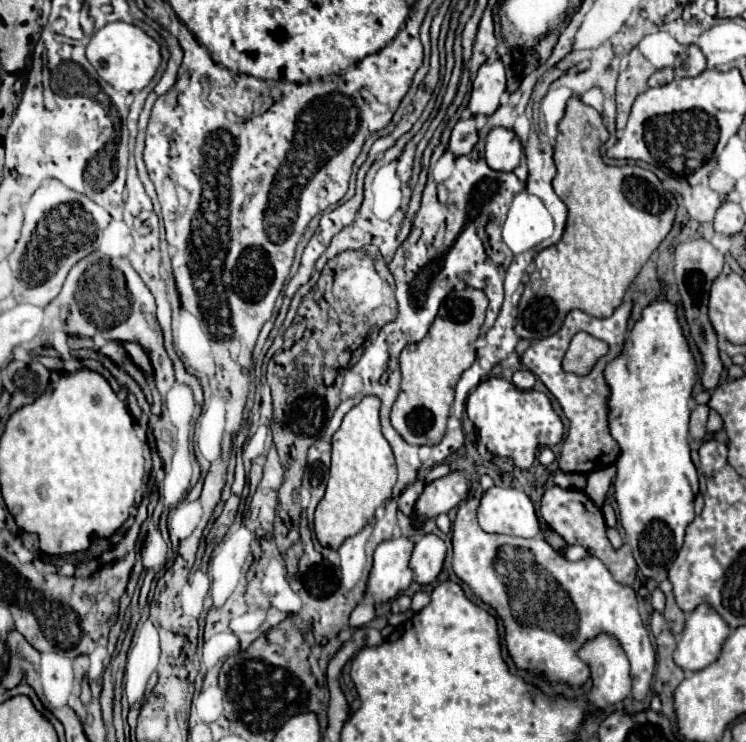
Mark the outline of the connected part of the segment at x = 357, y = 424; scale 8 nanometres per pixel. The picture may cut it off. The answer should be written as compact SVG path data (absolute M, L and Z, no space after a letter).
M365 396L357 406L353 406L339 430L333 434L333 456L331 472L327 482L327 492L315 510L315 536L321 546L337 550L345 538L357 534L375 510L391 498L391 490L397 482L395 456L391 456L391 446L383 440L379 426L379 398Z

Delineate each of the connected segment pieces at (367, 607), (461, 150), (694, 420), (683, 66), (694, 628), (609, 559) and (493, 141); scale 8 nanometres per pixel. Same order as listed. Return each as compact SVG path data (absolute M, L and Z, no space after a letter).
M363 598L355 610L351 612L351 618L349 618L349 626L351 628L361 628L361 626L367 626L375 616L375 604L371 598Z
M469 116L455 124L455 128L451 132L451 140L449 140L449 150L455 156L469 154L471 148L477 144L477 140L479 140L479 130L475 124L475 116Z
M697 404L691 412L691 428L689 436L693 440L703 440L707 436L707 416L709 416L709 406L707 404Z
M691 44L691 46L687 46L685 52L681 52L677 56L673 70L675 70L677 76L697 76L705 68L707 68L705 66L705 56L703 56L701 48L695 46L695 44Z
M699 604L685 622L685 630L675 648L675 664L683 670L703 670L719 658L721 644L729 634L729 624L709 604Z
M559 486L547 488L543 494L543 500L541 500L541 516L559 536L563 536L563 540L567 544L581 544L583 548L589 550L589 554L597 556L609 568L609 572L613 574L613 578L619 584L627 584L627 586L633 584L635 574L637 574L637 564L635 564L631 552L625 552L623 548L621 550L611 548L611 542L605 536L605 530L607 530L605 518L601 514L601 510L589 500L589 496L585 492L563 490Z
M493 128L487 134L485 158L493 170L515 170L515 166L521 162L521 156L523 144L511 128Z

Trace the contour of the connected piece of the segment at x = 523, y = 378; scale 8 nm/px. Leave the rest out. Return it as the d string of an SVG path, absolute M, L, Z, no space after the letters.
M521 368L513 374L513 384L521 390L531 390L533 384L535 384L535 376L527 368Z

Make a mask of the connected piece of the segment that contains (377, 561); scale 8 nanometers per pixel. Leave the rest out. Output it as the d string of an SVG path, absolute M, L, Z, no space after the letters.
M409 538L385 540L377 546L365 590L369 596L373 596L377 604L395 600L399 592L411 584L413 580L413 572L409 570L411 552L413 542Z

